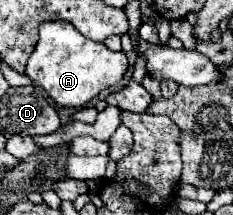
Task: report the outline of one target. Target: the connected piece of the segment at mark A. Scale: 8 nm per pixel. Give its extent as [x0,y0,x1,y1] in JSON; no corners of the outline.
[26,20,128,108]

